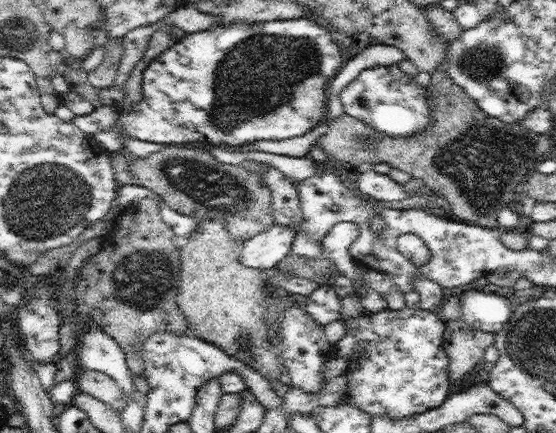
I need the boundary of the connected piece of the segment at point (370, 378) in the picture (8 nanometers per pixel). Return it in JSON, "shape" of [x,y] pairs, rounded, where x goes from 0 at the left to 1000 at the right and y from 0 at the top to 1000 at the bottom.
{"shape":[[[748,707],[725,711],[723,716],[705,716],[692,711],[683,721],[660,721],[651,734],[635,734],[629,744],[621,744],[624,769],[617,783],[604,790],[606,811],[601,827],[622,827],[626,852],[617,866],[628,878],[628,919],[621,919],[617,931],[629,931],[649,942],[655,952],[662,952],[671,963],[689,963],[698,958],[703,963],[732,963],[743,956],[755,956],[768,947],[788,942],[809,912],[811,882],[808,880],[809,859],[806,859],[808,829],[800,811],[799,764],[800,744],[777,723],[775,716],[752,714]]]}

